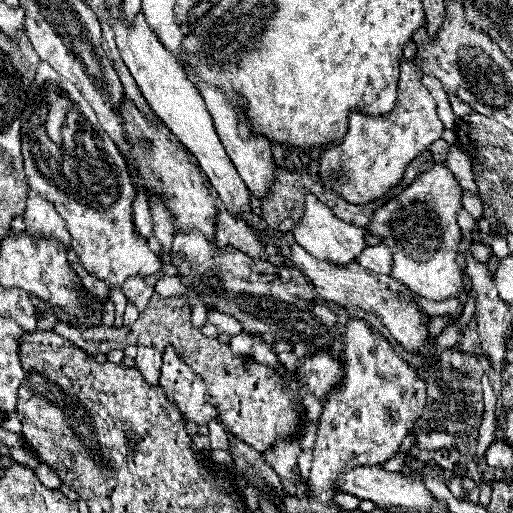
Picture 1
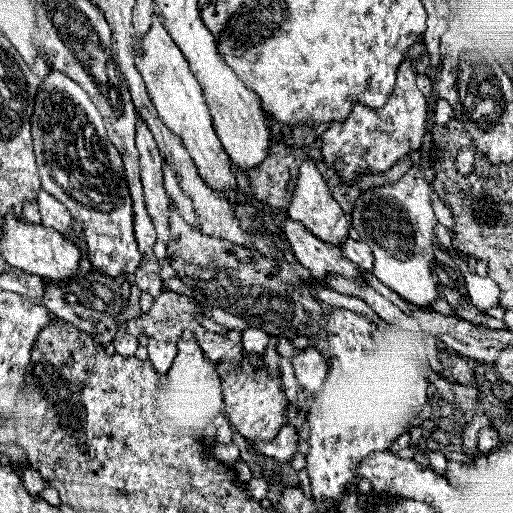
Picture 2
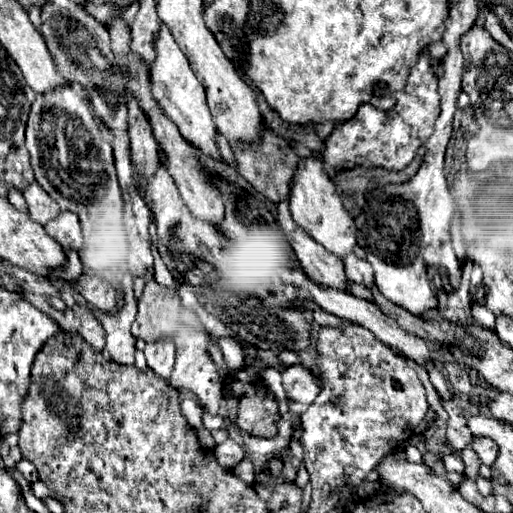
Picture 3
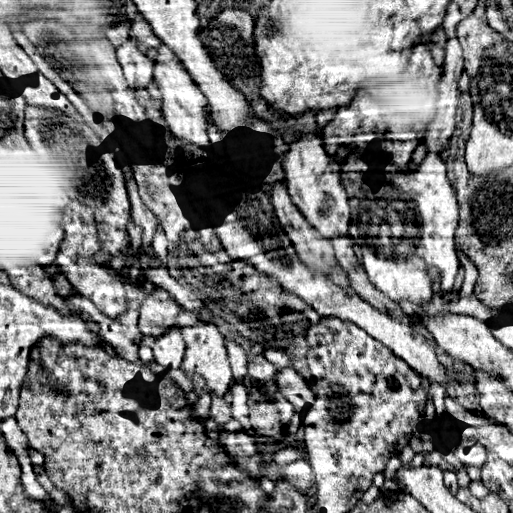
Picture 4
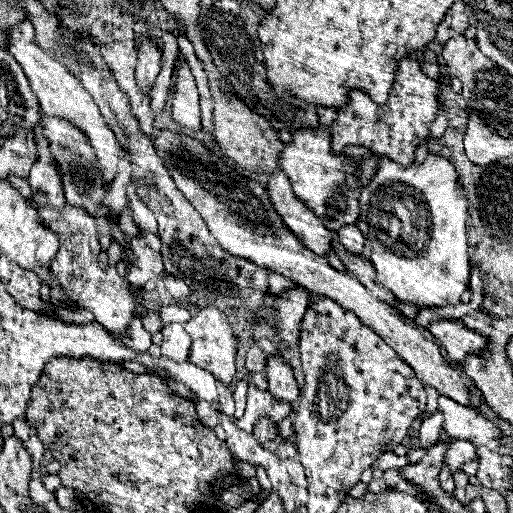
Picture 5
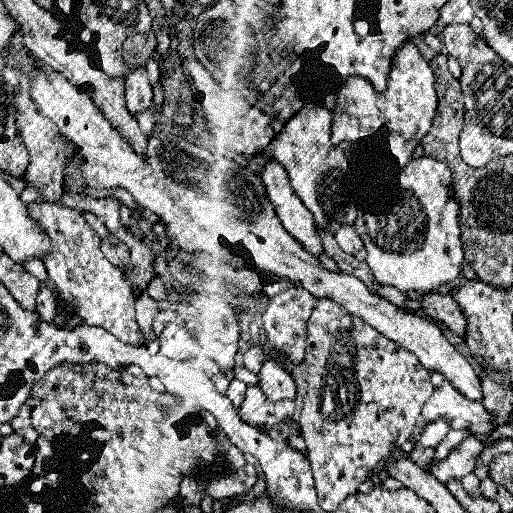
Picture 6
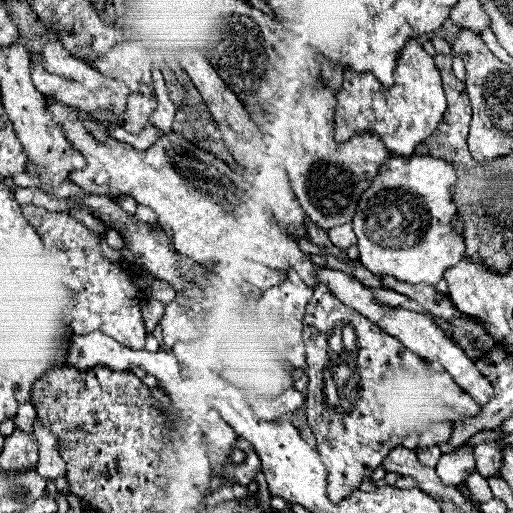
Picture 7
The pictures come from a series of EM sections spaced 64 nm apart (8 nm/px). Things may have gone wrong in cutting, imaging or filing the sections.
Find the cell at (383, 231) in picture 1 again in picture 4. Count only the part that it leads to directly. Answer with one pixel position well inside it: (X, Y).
(404, 225)

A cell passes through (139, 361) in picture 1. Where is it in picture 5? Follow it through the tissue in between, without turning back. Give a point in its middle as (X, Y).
(176, 346)

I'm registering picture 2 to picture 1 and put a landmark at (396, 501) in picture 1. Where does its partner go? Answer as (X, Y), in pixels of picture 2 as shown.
(394, 484)

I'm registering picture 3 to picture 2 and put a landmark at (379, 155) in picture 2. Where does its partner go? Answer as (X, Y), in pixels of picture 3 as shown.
(390, 157)

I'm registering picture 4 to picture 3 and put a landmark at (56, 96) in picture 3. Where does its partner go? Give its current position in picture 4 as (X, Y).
(45, 100)

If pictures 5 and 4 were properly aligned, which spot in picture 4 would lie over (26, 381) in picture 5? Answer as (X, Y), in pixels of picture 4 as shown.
(19, 368)

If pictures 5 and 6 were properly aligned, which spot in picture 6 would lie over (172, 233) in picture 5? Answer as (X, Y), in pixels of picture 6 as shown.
(171, 238)

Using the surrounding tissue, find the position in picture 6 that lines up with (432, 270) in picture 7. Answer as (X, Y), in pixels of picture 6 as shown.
(433, 275)

